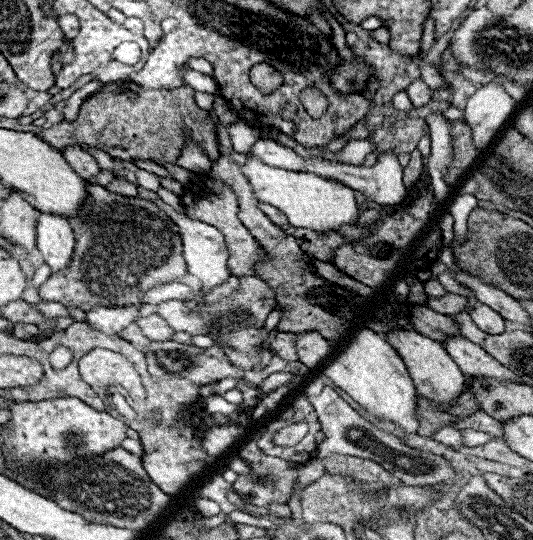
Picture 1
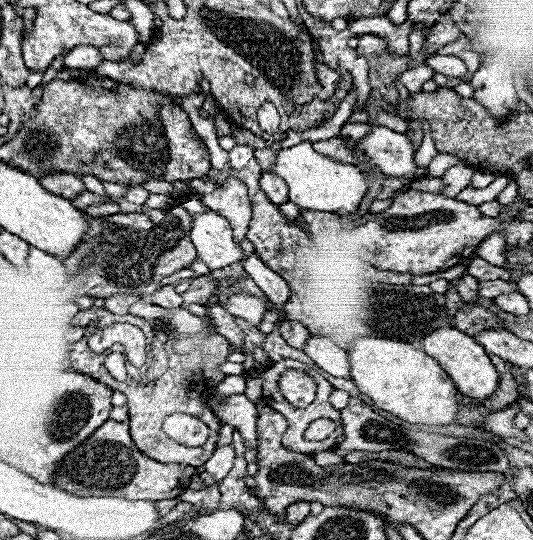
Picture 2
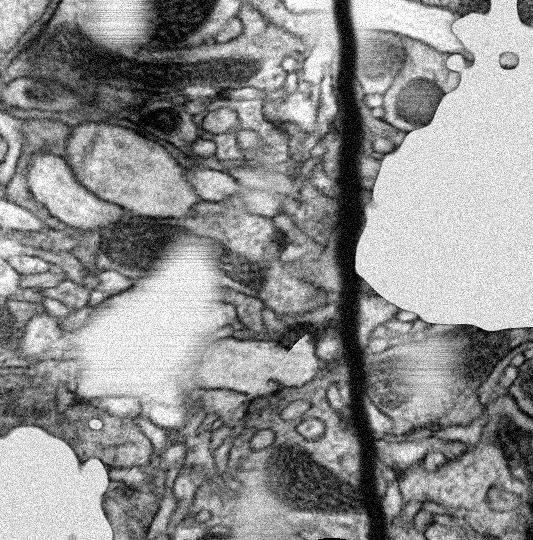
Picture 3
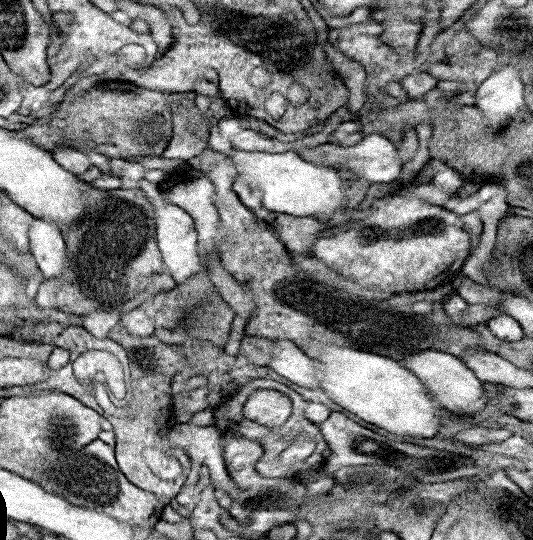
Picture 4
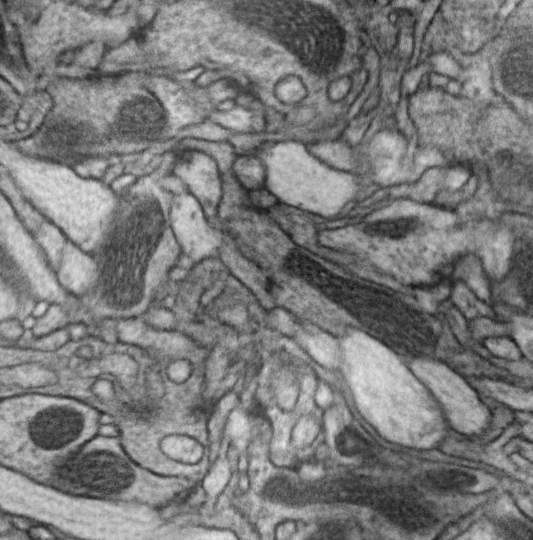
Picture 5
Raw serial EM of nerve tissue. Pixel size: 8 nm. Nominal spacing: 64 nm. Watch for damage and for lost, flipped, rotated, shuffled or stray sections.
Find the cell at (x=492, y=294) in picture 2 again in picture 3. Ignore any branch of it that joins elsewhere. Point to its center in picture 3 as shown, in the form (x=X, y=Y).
(x=43, y=281)

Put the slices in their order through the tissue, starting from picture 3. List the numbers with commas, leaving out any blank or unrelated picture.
3, 5, 2, 4, 1

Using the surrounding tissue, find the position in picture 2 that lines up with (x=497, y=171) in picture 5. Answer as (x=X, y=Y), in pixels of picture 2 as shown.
(x=524, y=173)

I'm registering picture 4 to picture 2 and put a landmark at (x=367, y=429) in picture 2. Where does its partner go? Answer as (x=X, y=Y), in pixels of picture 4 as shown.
(x=353, y=441)

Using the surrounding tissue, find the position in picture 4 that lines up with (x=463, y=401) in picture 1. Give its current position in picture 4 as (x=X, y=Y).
(x=479, y=404)

